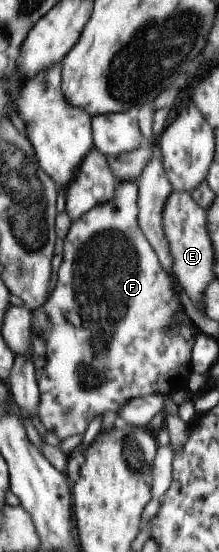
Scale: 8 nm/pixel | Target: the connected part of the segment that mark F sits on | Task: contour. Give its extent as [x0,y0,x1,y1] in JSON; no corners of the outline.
[30,181,193,440]

